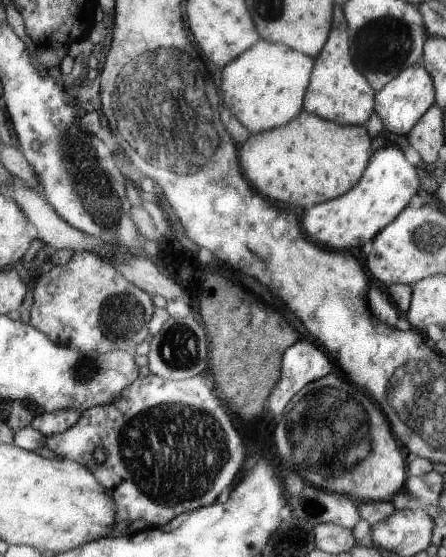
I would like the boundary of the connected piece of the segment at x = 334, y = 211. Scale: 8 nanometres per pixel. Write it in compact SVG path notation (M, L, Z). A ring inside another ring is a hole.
M393 146L381 147L374 152L360 182L345 194L310 207L302 218L302 228L306 228L306 236L310 236L310 240L330 250L352 250L352 248L359 250L368 240L373 240L388 224L397 219L408 206L408 200L418 192L418 188L420 188L418 172L406 160L404 152Z

